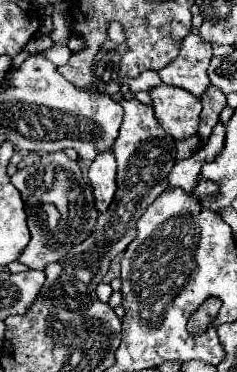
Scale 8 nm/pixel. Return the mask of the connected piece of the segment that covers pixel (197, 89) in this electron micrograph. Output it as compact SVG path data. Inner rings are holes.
M191 32L187 38L183 38L179 56L167 68L161 68L159 76L165 84L183 88L193 96L203 96L209 88L207 66L211 56L211 44L203 42L199 34Z

